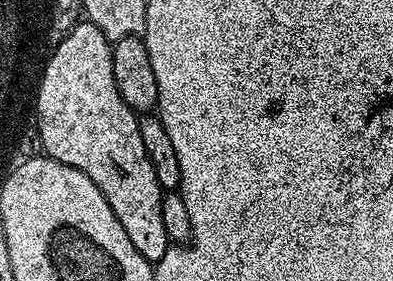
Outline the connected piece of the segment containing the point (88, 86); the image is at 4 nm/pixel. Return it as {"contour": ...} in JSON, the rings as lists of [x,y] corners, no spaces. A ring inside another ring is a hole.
{"contour":[[[88,20],[78,21],[65,38],[55,46],[41,78],[42,109],[41,119],[35,123],[35,130],[41,133],[41,146],[46,155],[71,168],[79,168],[95,185],[99,192],[111,204],[111,212],[123,224],[127,236],[131,236],[131,244],[150,264],[163,260],[163,256],[171,248],[171,241],[163,226],[163,191],[155,176],[155,168],[145,155],[143,136],[139,136],[139,118],[134,110],[126,104],[123,96],[119,96],[119,88],[115,84],[115,72],[111,68],[113,48],[107,36],[95,28]]]}

